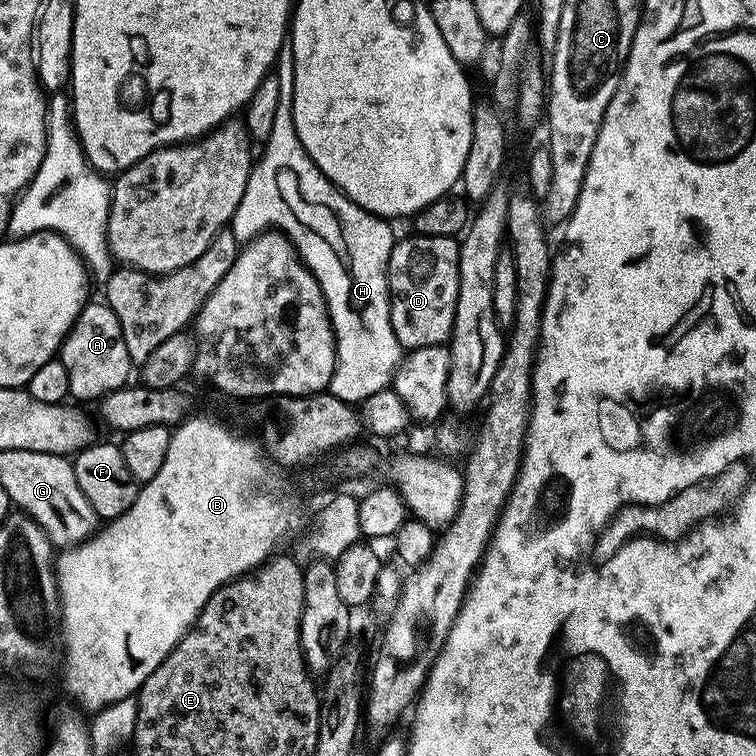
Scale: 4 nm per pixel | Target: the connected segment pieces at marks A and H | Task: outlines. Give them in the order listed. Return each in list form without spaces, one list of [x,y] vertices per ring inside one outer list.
[[[106,302],[92,303],[85,303],[72,329],[61,342],[58,353],[62,366],[66,368],[66,378],[70,378],[70,396],[73,401],[99,401],[125,387],[129,383],[128,375],[134,371],[126,342],[122,338],[122,328],[118,326],[118,318],[114,318],[114,310],[110,310]]]
[[[285,42],[280,47],[280,53],[274,65],[274,75],[278,78],[278,86],[280,87],[280,97],[278,98],[278,114],[274,114],[274,126],[270,130],[267,140],[263,141],[262,148],[264,153],[259,153],[258,159],[255,161],[252,173],[248,179],[246,190],[242,194],[242,202],[238,202],[238,210],[232,215],[231,230],[237,242],[249,242],[269,230],[275,230],[288,237],[288,241],[296,249],[296,253],[300,260],[303,261],[305,268],[311,272],[312,277],[316,279],[320,287],[320,293],[324,295],[324,305],[328,308],[328,318],[332,323],[332,334],[336,339],[336,373],[330,378],[327,391],[338,399],[343,400],[346,404],[353,406],[359,405],[361,402],[370,399],[374,394],[385,391],[393,383],[394,373],[402,363],[402,349],[398,338],[392,329],[390,322],[390,297],[388,294],[388,263],[390,262],[390,254],[392,253],[392,245],[394,243],[394,235],[392,236],[392,228],[387,219],[383,216],[376,216],[372,212],[367,212],[364,208],[359,208],[351,198],[345,196],[339,188],[335,188],[318,170],[318,166],[308,157],[306,150],[302,146],[302,142],[298,138],[298,130],[294,130],[294,118],[292,117],[292,91],[294,90],[294,54],[292,53],[291,43]]]

